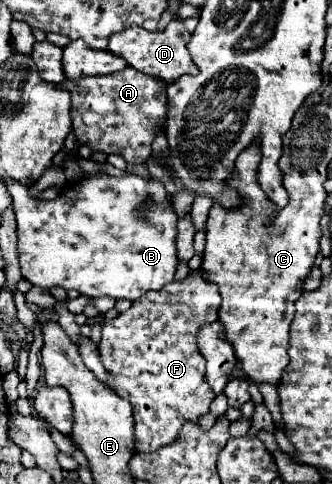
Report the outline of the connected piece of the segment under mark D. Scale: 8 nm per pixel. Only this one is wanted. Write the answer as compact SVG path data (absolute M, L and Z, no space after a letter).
M171 21L163 31L145 31L141 27L127 27L125 31L117 33L117 35L111 35L109 39L109 51L127 59L127 63L131 67L135 67L137 71L143 71L145 75L155 75L159 79L167 79L169 83L179 79L181 75L185 73L195 73L197 71L197 65L193 63L191 55L189 55L189 39L191 35L187 33L187 29L183 27L181 21Z

